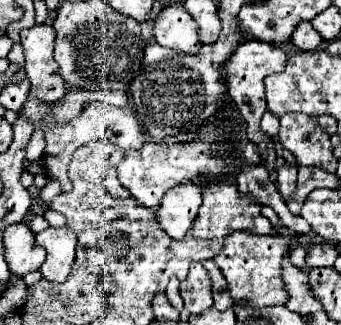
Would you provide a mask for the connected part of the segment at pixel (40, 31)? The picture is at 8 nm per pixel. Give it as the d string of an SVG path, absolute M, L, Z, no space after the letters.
M36 24L34 28L22 30L20 38L26 58L26 74L28 80L32 82L30 94L44 102L56 102L64 98L66 86L52 58L56 38L54 28L48 24Z

